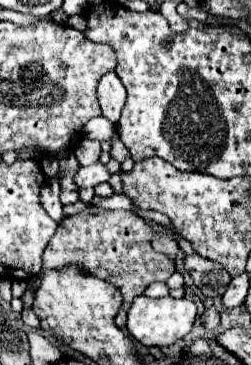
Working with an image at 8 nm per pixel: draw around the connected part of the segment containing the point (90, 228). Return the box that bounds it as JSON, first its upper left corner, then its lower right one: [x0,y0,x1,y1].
[42,206,174,326]

